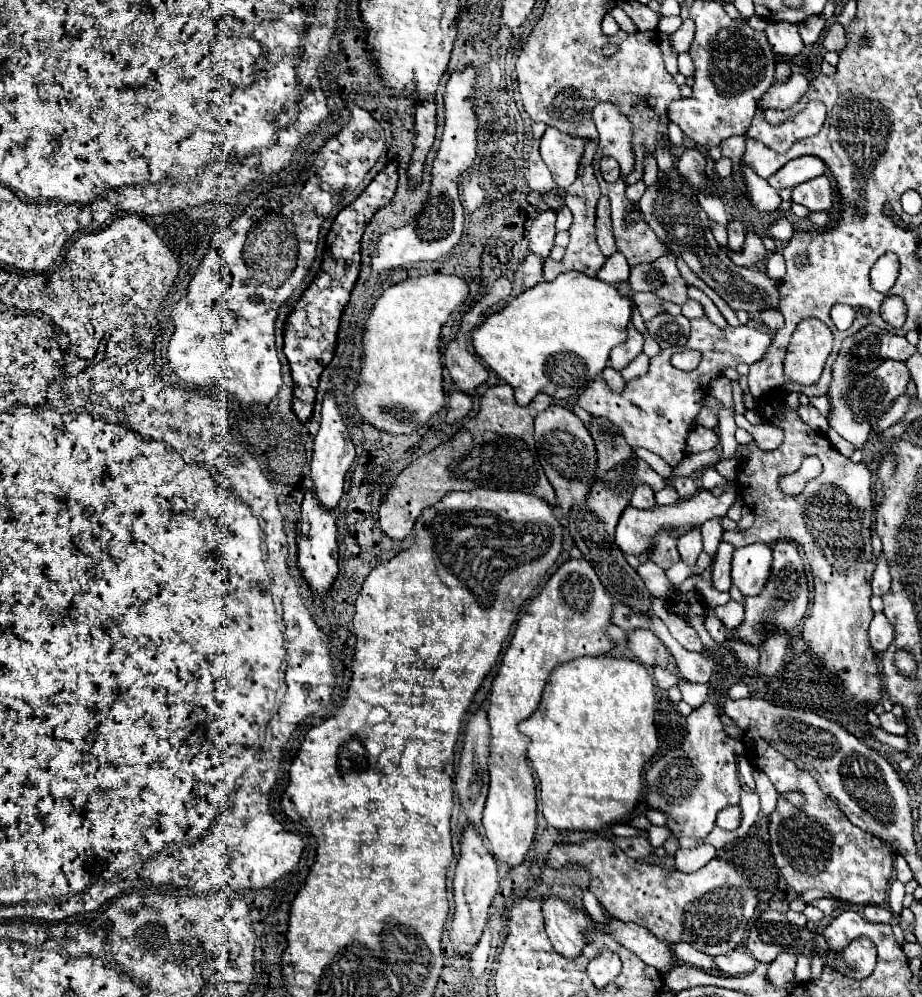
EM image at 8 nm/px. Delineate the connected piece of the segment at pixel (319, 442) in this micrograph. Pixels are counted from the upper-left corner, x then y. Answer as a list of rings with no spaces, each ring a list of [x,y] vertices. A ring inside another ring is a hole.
[[[332,402],[332,406],[324,404],[322,406],[320,430],[318,430],[318,436],[314,440],[314,456],[312,456],[312,462],[310,462],[310,466],[312,466],[310,478],[312,478],[314,494],[326,510],[336,508],[336,504],[342,496],[342,490],[344,490],[344,476],[346,476],[348,468],[352,466],[352,462],[354,462],[354,444],[348,438],[348,432],[346,432],[346,426],[344,426],[342,418],[340,418],[338,406],[334,402]]]

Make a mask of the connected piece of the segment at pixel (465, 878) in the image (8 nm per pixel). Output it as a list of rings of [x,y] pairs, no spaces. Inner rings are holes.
[[[466,824],[460,838],[460,858],[454,872],[454,916],[448,926],[448,936],[452,942],[452,948],[456,956],[466,956],[472,952],[472,948],[478,944],[486,920],[488,920],[488,908],[492,904],[492,898],[498,892],[498,864],[494,862],[490,850],[484,844],[484,838],[478,834],[478,830],[472,824]]]

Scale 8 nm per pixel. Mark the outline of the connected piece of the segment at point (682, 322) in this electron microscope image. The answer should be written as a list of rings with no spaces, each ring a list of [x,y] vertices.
[[[658,314],[650,322],[646,322],[646,332],[658,342],[662,350],[674,348],[674,346],[684,346],[688,340],[688,330],[690,330],[690,320],[680,316],[670,316],[670,314]]]

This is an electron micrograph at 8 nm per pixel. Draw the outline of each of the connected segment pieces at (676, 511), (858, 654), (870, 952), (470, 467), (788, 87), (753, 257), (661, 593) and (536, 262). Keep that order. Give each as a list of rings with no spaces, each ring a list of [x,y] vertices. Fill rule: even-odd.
[[[702,490],[698,492],[694,498],[690,500],[684,500],[684,502],[678,502],[678,504],[672,504],[672,506],[656,506],[654,510],[636,510],[632,506],[626,506],[622,516],[620,516],[620,522],[616,526],[616,544],[618,548],[624,552],[624,554],[632,554],[632,556],[640,556],[644,554],[652,542],[654,542],[654,536],[658,530],[682,530],[682,528],[694,528],[694,526],[700,526],[704,524],[706,520],[710,518],[720,518],[720,516],[726,516],[726,512],[730,510],[730,506],[734,504],[734,498],[736,498],[736,492],[734,490],[726,490],[724,494],[720,496],[714,496],[712,492],[708,490]]]
[[[772,390],[768,394],[768,398],[762,396],[758,402],[758,410],[766,418],[766,422],[770,422],[774,426],[782,426],[784,442],[778,450],[772,450],[772,452],[764,452],[756,444],[748,446],[750,454],[742,460],[736,480],[740,486],[742,500],[754,512],[756,520],[750,530],[724,531],[728,534],[723,532],[724,538],[722,539],[736,548],[742,548],[742,546],[748,546],[754,542],[774,544],[780,538],[790,538],[796,546],[802,548],[802,552],[806,554],[806,558],[810,562],[812,580],[814,580],[814,604],[804,622],[802,638],[808,644],[808,648],[820,656],[822,666],[826,670],[830,670],[832,674],[836,674],[836,678],[842,682],[846,710],[858,710],[866,704],[876,704],[882,698],[880,696],[882,694],[882,674],[876,664],[876,654],[874,654],[872,646],[868,644],[868,624],[874,616],[874,612],[870,608],[870,596],[872,596],[870,582],[872,582],[872,574],[876,568],[876,556],[870,546],[870,526],[872,526],[872,514],[874,514],[874,500],[872,500],[872,488],[870,488],[872,474],[864,462],[854,464],[850,458],[842,456],[836,448],[832,448],[830,440],[824,438],[822,432],[816,432],[808,424],[804,424],[796,410],[788,410],[786,416],[780,416],[782,390]],[[810,454],[820,458],[820,462],[824,466],[822,472],[818,474],[818,478],[814,478],[806,484],[806,488],[800,496],[784,496],[778,488],[778,476],[796,472],[800,468],[802,460]]]
[[[854,938],[842,954],[828,954],[826,964],[836,966],[836,970],[848,978],[864,980],[876,966],[876,946],[870,938]]]
[[[496,384],[490,386],[484,396],[480,398],[480,410],[474,416],[472,422],[476,424],[474,428],[462,428],[460,434],[456,432],[448,442],[444,442],[444,446],[436,446],[434,450],[430,450],[428,454],[416,458],[414,462],[410,462],[394,480],[394,484],[388,488],[388,492],[384,494],[380,508],[378,508],[378,520],[380,520],[380,528],[386,536],[390,536],[392,540],[404,540],[416,518],[420,516],[420,512],[432,504],[436,504],[444,494],[452,492],[452,490],[472,490],[472,488],[492,488],[492,490],[520,490],[526,494],[534,494],[542,500],[546,500],[552,508],[556,506],[556,494],[554,488],[550,486],[540,462],[538,462],[538,454],[534,448],[534,418],[546,410],[546,406],[550,406],[552,398],[548,394],[536,394],[536,398],[528,404],[528,406],[518,406],[514,402],[514,392],[508,384]]]
[[[792,74],[788,82],[780,84],[772,84],[770,88],[766,91],[766,94],[762,96],[760,100],[760,106],[766,110],[766,108],[774,108],[780,110],[786,110],[788,106],[796,104],[796,100],[800,96],[804,96],[808,88],[808,80],[804,74]]]
[[[748,228],[746,230],[746,242],[744,242],[742,253],[727,250],[727,255],[738,266],[756,268],[766,258],[766,250],[764,250],[764,244],[762,244],[762,238],[758,236],[758,232],[754,228]]]
[[[644,562],[638,566],[638,576],[644,580],[646,588],[650,590],[652,596],[656,598],[666,598],[668,594],[674,592],[674,586],[672,582],[666,578],[664,570],[660,566],[656,566],[654,562]]]
[[[528,254],[522,262],[522,272],[524,272],[524,288],[532,288],[538,282],[542,282],[542,258],[536,258],[534,254]]]

